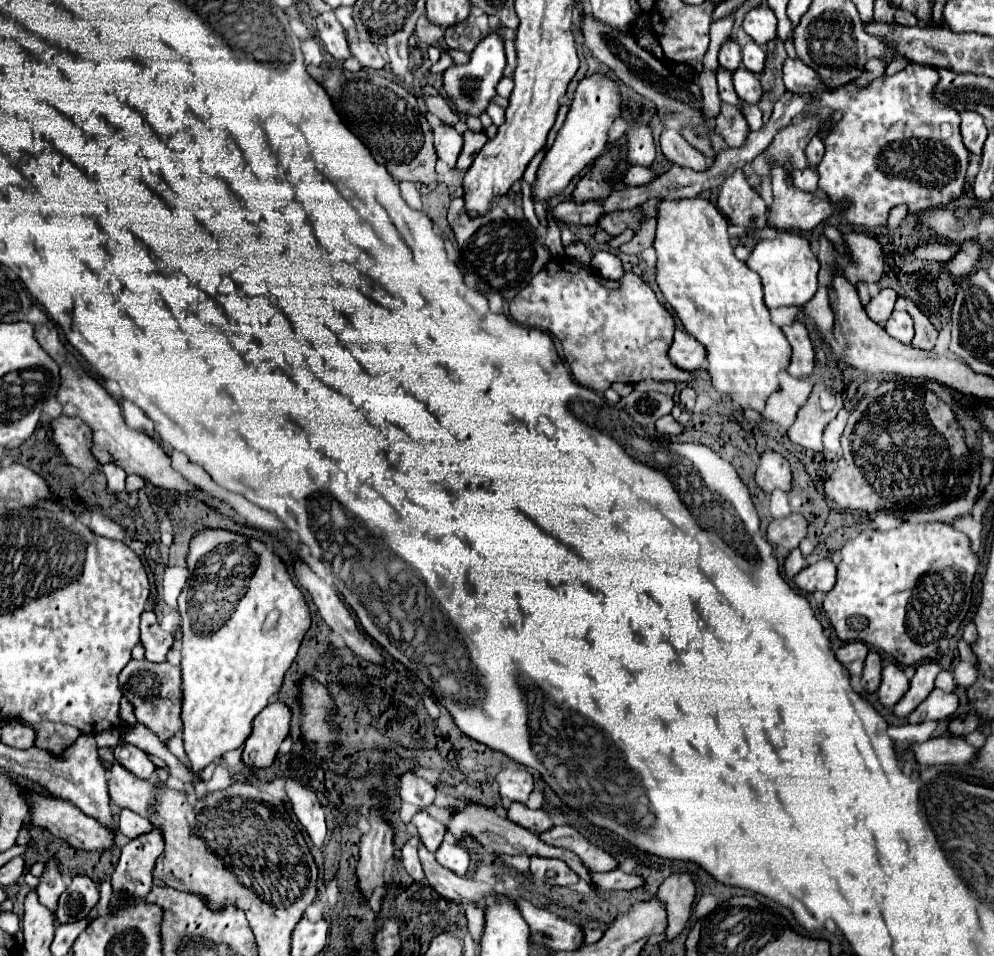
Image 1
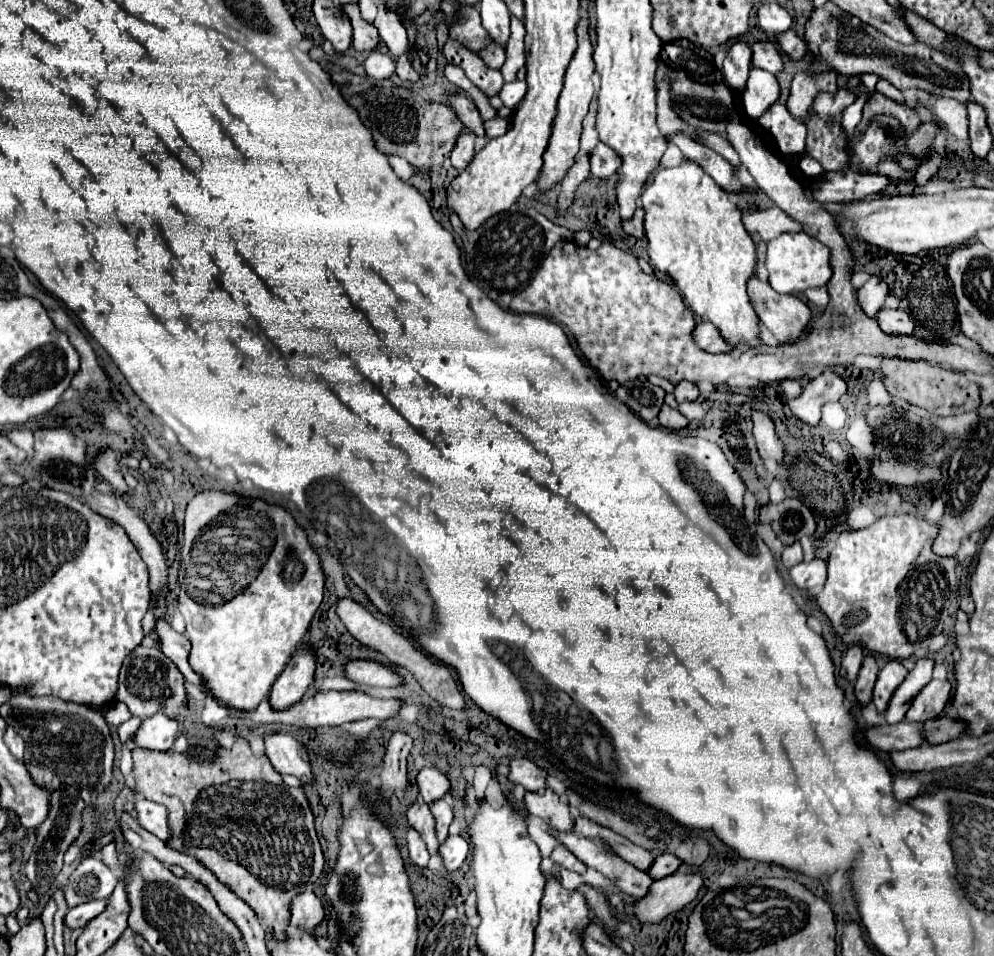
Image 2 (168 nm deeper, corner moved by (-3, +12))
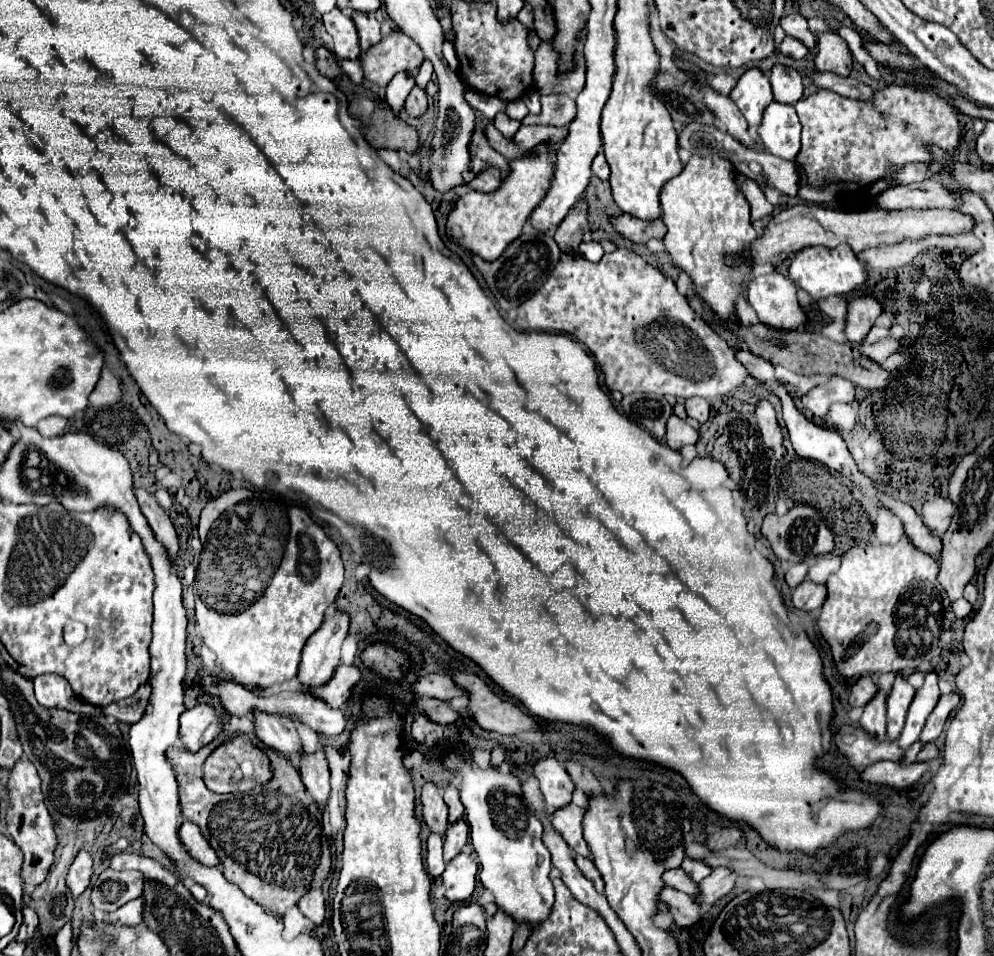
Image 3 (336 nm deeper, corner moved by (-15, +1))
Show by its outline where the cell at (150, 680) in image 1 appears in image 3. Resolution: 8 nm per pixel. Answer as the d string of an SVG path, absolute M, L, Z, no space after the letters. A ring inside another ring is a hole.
M146 681L138 687L138 691L126 699L120 699L116 703L110 703L108 707L104 707L104 715L106 717L114 717L116 721L124 721L124 723L136 723L144 717L148 699L152 695L152 683Z

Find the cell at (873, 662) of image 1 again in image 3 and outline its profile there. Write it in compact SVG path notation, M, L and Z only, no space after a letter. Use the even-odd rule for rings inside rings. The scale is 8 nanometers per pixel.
M878 689L878 693L872 697L872 701L864 707L860 725L872 737L876 737L880 741L886 739L886 691L884 689Z

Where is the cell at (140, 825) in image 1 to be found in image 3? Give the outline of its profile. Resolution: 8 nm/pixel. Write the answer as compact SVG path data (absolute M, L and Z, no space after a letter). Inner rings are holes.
M184 821L178 829L178 839L192 859L200 861L202 865L210 865L210 867L220 865L220 861L216 859L216 853L208 847L208 841L200 835L200 829L196 827L196 823Z

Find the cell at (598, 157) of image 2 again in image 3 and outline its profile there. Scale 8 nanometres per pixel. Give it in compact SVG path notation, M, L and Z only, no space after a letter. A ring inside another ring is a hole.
M602 153L596 155L596 159L594 159L594 163L592 163L592 173L594 173L598 179L602 179L602 181L608 181L608 179L610 179L610 167L608 167L606 157L604 157Z

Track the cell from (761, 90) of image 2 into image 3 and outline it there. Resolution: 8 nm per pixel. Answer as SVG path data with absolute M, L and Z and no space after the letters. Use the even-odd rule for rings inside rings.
M772 101L764 109L758 135L772 155L794 161L800 151L800 121L794 107Z

